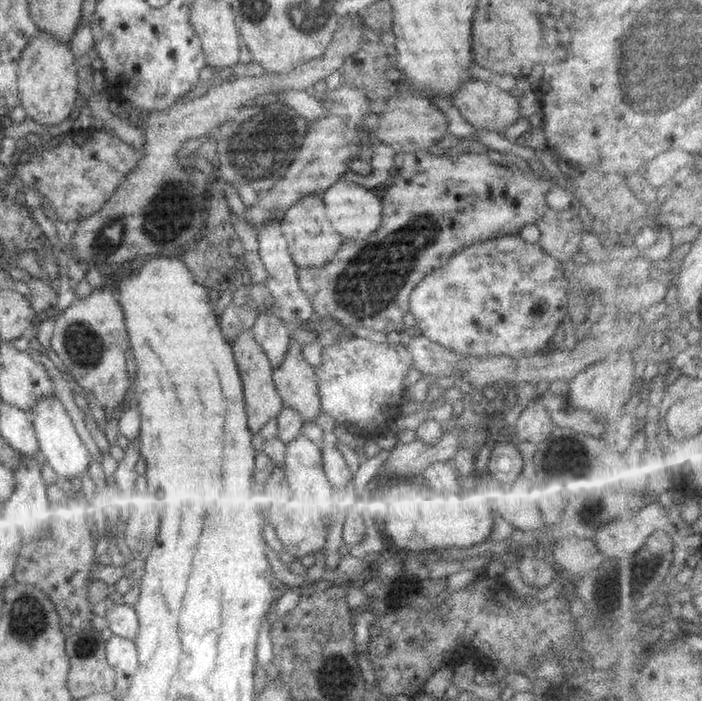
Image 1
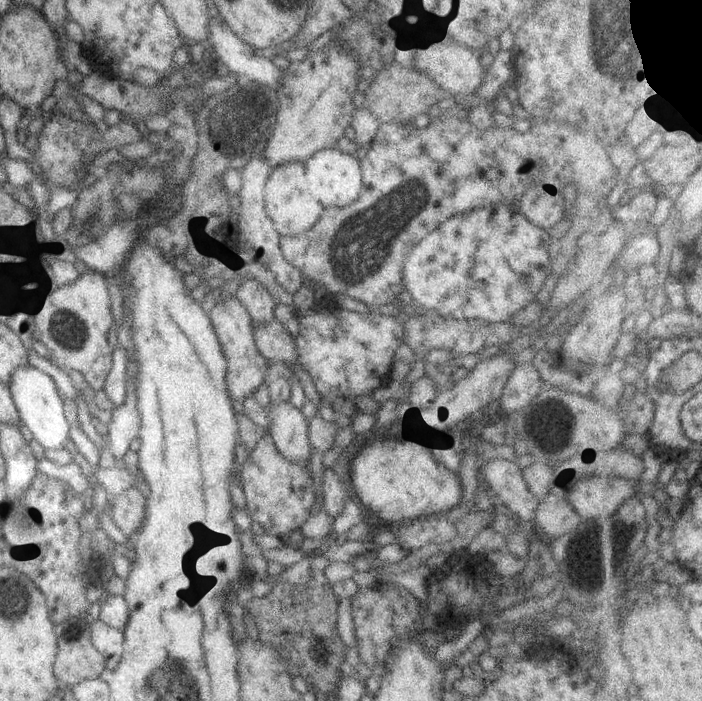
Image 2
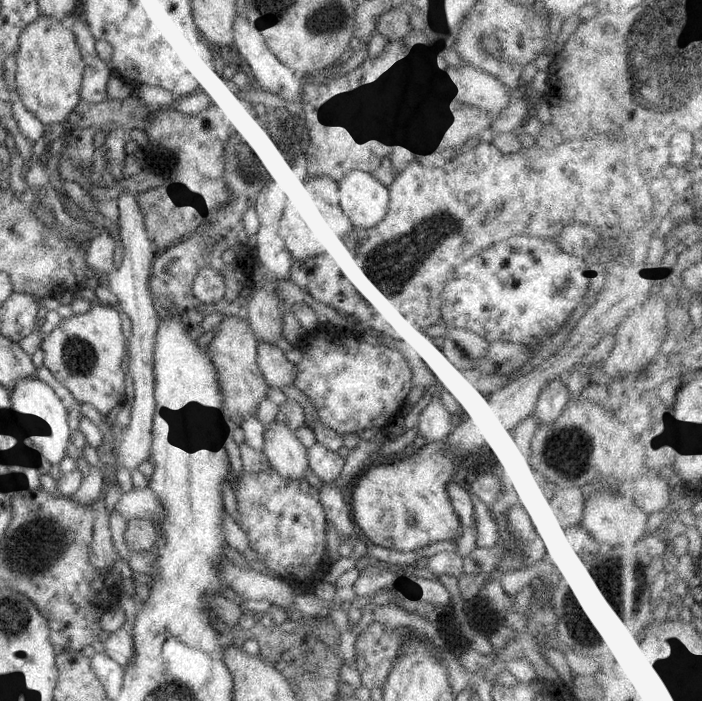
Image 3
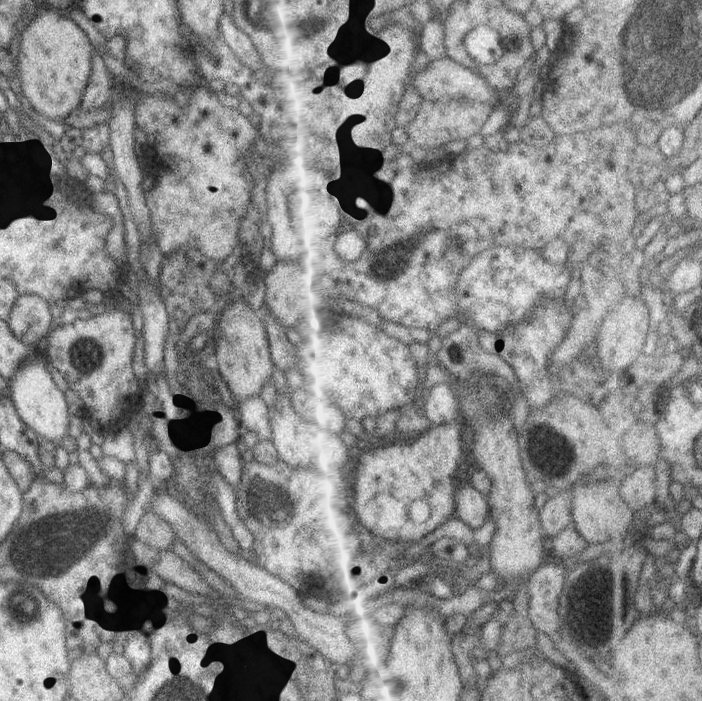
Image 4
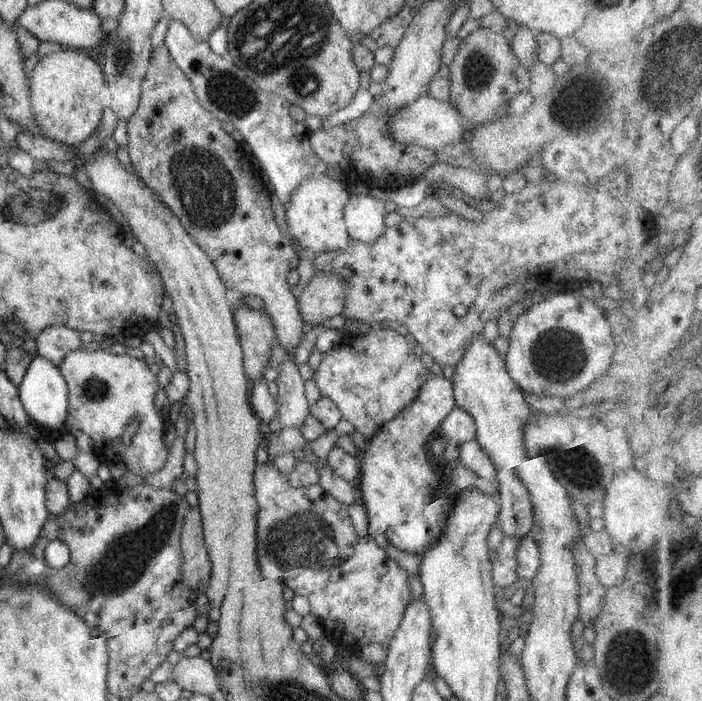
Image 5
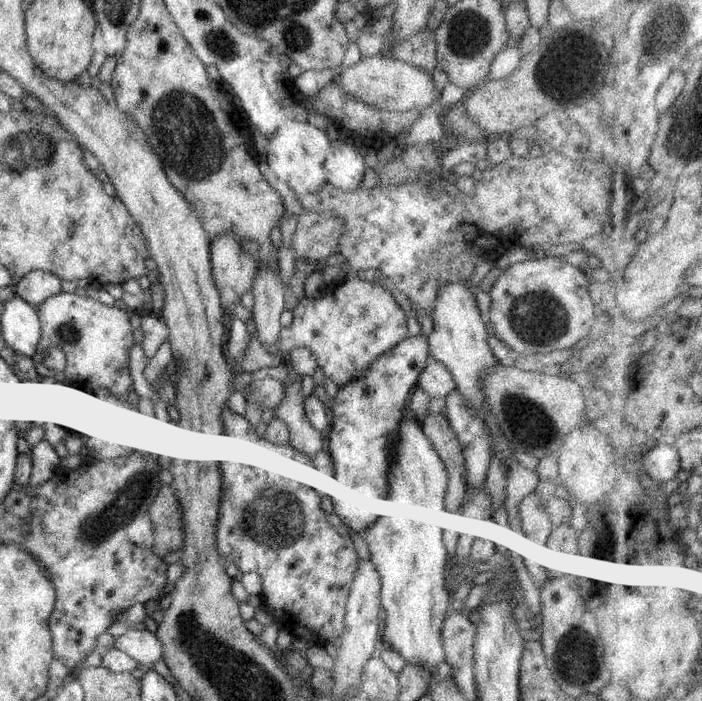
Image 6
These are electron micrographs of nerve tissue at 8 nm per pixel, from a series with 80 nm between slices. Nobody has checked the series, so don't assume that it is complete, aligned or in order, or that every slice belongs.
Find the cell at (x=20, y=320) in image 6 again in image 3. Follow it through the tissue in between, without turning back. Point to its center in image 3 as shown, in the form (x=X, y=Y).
(x=34, y=407)

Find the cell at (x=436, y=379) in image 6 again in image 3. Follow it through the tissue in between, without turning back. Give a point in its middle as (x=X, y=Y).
(x=435, y=425)

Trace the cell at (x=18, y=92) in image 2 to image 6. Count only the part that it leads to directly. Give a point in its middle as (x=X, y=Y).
(x=59, y=28)

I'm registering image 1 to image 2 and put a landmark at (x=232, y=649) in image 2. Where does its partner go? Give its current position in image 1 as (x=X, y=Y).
(x=246, y=671)

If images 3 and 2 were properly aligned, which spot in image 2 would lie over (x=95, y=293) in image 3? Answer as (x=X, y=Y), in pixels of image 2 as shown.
(x=82, y=269)

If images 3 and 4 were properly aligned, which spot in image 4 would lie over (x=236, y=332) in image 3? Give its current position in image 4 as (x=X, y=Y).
(x=249, y=329)

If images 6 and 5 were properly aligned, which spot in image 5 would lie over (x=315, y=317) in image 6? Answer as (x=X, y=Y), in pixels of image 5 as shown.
(x=335, y=363)

